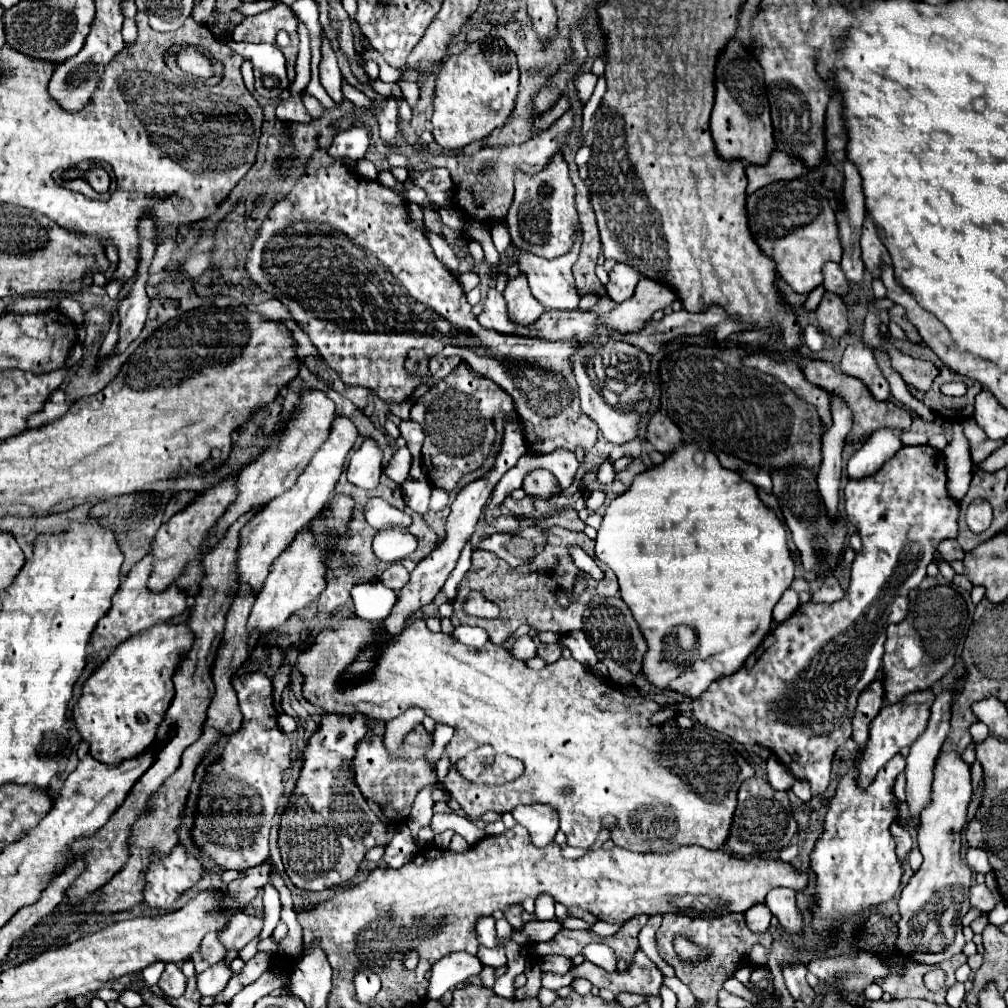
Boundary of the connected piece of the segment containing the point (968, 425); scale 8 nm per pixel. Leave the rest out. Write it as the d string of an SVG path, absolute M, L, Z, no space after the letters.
M966 420L962 426L964 426L966 438L968 438L970 444L972 444L972 450L970 450L970 452L972 452L974 464L986 460L996 448L1000 448L1000 446L1004 444L1002 440L990 440L990 438L986 438L984 430L982 430L974 420Z

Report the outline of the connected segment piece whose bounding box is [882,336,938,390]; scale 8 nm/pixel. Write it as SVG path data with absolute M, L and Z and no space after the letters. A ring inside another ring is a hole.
M882 336L882 348L890 354L894 370L898 370L906 384L918 390L928 390L932 380L938 376L938 368L932 362L922 362L918 358L908 358L906 354L900 354L900 350L894 350L894 344L888 342L888 336Z

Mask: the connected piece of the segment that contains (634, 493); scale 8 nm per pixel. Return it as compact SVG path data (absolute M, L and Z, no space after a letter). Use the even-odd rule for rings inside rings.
M682 444L674 454L670 454L660 466L646 470L642 474L638 474L632 482L632 486L620 494L618 498L614 498L610 502L610 506L606 508L602 526L598 528L598 536L596 536L596 558L600 558L604 564L608 564L620 584L620 594L622 600L628 604L634 620L640 626L640 632L648 644L646 656L642 660L642 674L644 678L662 688L662 690L672 690L678 694L684 694L688 698L700 698L700 694L718 678L722 676L730 676L734 674L744 660L758 648L758 644L762 642L762 638L770 632L772 626L772 608L776 606L776 602L782 598L784 590L790 588L792 580L794 580L794 562L790 556L790 550L786 546L786 530L782 526L782 522L778 520L778 516L764 506L764 502L758 498L756 488L746 482L738 472L726 470L718 458L712 452L704 454L704 462L698 464L696 462L696 454L698 454L698 446L696 444ZM678 626L690 626L694 630L694 634L698 636L696 646L678 646L678 636L676 630Z

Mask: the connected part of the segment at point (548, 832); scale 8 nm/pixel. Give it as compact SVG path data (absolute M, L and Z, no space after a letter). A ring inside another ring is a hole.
M532 804L532 806L518 806L512 812L514 820L524 826L530 836L532 842L536 846L546 846L554 840L554 834L560 828L560 820L558 820L558 812L552 806L546 804Z

